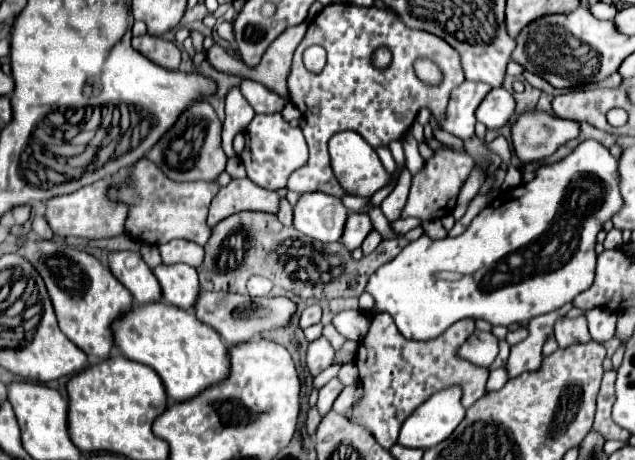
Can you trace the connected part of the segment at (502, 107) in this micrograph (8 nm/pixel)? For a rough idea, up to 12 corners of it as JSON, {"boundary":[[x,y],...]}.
{"boundary":[[493,88],[477,108],[487,130],[503,128],[515,114],[515,98]]}

